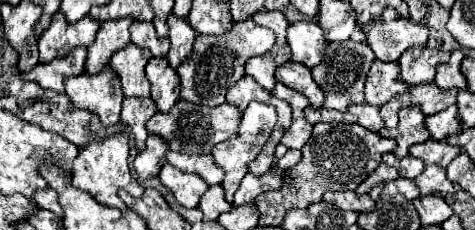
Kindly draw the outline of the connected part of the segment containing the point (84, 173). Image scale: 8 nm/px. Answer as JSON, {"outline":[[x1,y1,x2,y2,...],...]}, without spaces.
{"outline":[[116,133,112,137,106,137,102,141,90,141,78,151,78,157,74,161,74,173,72,173,72,185,90,193,98,203,116,207,120,211,126,211,124,201,118,197,118,189,126,189,132,197,142,195,142,187,138,185,136,179,130,175,128,167,128,135,126,133]]}

